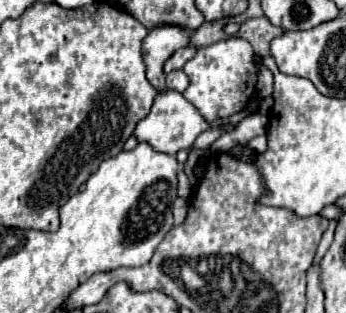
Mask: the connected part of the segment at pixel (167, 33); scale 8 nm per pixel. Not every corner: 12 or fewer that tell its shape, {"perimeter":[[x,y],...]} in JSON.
{"perimeter":[[155,26],[143,40],[147,78],[165,88],[165,60],[189,44],[183,26]]}

